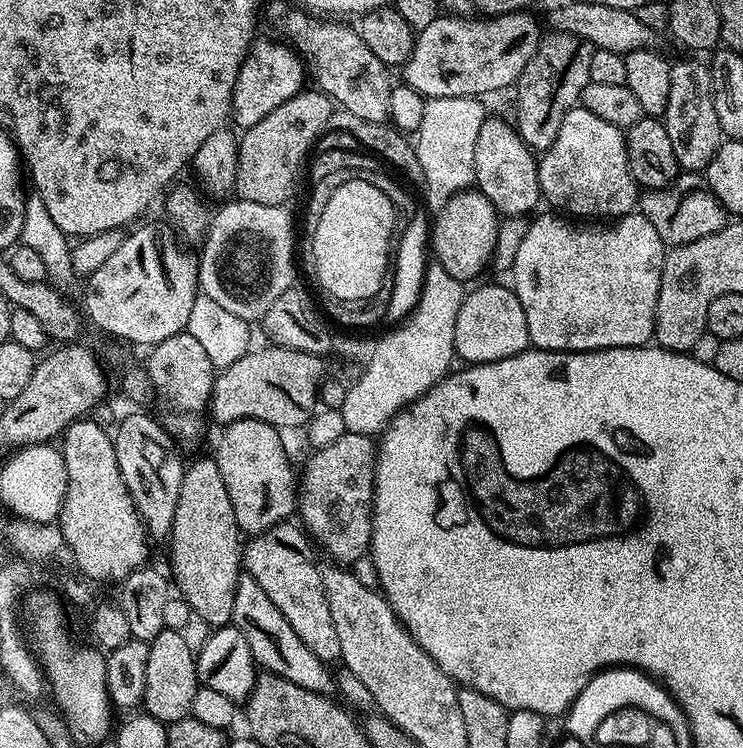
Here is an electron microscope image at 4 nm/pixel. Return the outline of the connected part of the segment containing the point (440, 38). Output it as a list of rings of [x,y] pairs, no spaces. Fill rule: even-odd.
[[[531,11],[514,12],[491,18],[469,18],[438,14],[426,30],[416,32],[416,45],[410,58],[402,65],[403,83],[413,88],[425,98],[435,96],[472,96],[484,98],[487,92],[500,92],[503,88],[511,89],[520,79],[526,62],[534,58],[542,39],[540,24],[532,17]]]

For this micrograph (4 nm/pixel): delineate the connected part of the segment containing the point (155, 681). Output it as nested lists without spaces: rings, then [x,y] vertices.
[[[165,626],[148,645],[143,711],[166,726],[178,722],[190,715],[197,687],[194,648],[188,645],[188,640],[182,633],[175,632],[172,626]]]

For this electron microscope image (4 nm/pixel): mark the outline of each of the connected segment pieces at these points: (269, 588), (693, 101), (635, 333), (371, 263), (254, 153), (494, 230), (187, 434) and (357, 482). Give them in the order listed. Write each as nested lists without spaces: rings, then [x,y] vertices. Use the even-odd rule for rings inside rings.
[[[275,524],[270,530],[251,537],[242,548],[242,568],[254,578],[254,582],[258,582],[258,586],[262,586],[270,602],[282,610],[286,622],[294,626],[294,634],[306,642],[308,649],[323,664],[331,665],[332,660],[340,660],[342,645],[338,643],[338,630],[334,630],[334,618],[330,618],[322,568],[316,565],[313,541],[303,527],[293,524]]]
[[[703,59],[680,60],[670,70],[670,102],[663,114],[666,134],[674,146],[677,165],[686,172],[703,173],[722,143],[718,114],[714,110],[714,90],[710,86],[710,70]]]
[[[552,214],[556,216],[540,216],[536,221],[529,223],[524,229],[524,237],[522,238],[522,246],[518,246],[518,258],[514,258],[514,266],[510,269],[511,287],[516,293],[516,297],[522,302],[522,306],[526,310],[526,330],[531,347],[536,350],[546,352],[593,352],[594,350],[606,350],[607,348],[643,348],[653,339],[656,330],[656,303],[658,302],[658,290],[660,289],[660,279],[662,278],[662,266],[666,255],[666,245],[662,237],[658,234],[658,230],[654,230],[654,226],[650,226],[650,222],[644,216],[639,214],[629,214],[619,217],[609,228],[599,228],[596,222],[573,222],[571,219],[565,218],[560,214]]]
[[[347,180],[338,186],[322,211],[317,228],[310,232],[316,280],[328,291],[327,295],[346,301],[369,300],[378,294],[383,276],[390,271],[397,228],[394,206],[377,186],[360,180]]]
[[[302,90],[294,98],[286,98],[282,106],[270,110],[262,122],[243,129],[237,150],[237,178],[235,195],[241,200],[258,202],[262,206],[284,206],[289,202],[300,176],[300,167],[308,151],[323,132],[329,131],[328,123],[334,111],[334,101],[327,92]]]
[[[465,190],[452,196],[444,208],[439,210],[431,225],[430,248],[434,260],[441,264],[446,273],[454,278],[469,282],[492,263],[494,246],[498,238],[501,217],[495,206],[479,190]]]
[[[185,330],[155,345],[151,352],[146,367],[147,383],[153,393],[160,395],[162,403],[169,404],[176,411],[163,417],[162,423],[168,435],[180,442],[198,439],[204,428],[204,420],[199,416],[200,407],[211,401],[212,384],[217,378],[206,349]]]
[[[344,431],[344,433],[342,434],[342,438],[338,438],[338,442],[330,442],[330,446],[326,446],[325,448],[315,449],[315,451],[311,453],[313,456],[309,458],[308,465],[306,465],[304,468],[304,476],[302,472],[302,479],[299,481],[299,484],[298,484],[298,517],[300,516],[300,520],[301,520],[301,521],[299,520],[299,523],[303,525],[303,527],[306,529],[307,535],[311,537],[311,539],[315,541],[315,543],[319,545],[319,547],[320,547],[320,544],[322,547],[324,547],[325,554],[328,555],[330,559],[332,559],[329,561],[335,562],[337,565],[354,566],[357,562],[359,562],[360,559],[362,559],[362,557],[369,555],[369,552],[372,546],[372,490],[373,488],[376,487],[376,454],[377,454],[377,451],[378,451],[378,444],[377,444],[377,441],[373,439],[372,436],[363,436],[362,434],[354,434],[348,431]]]

